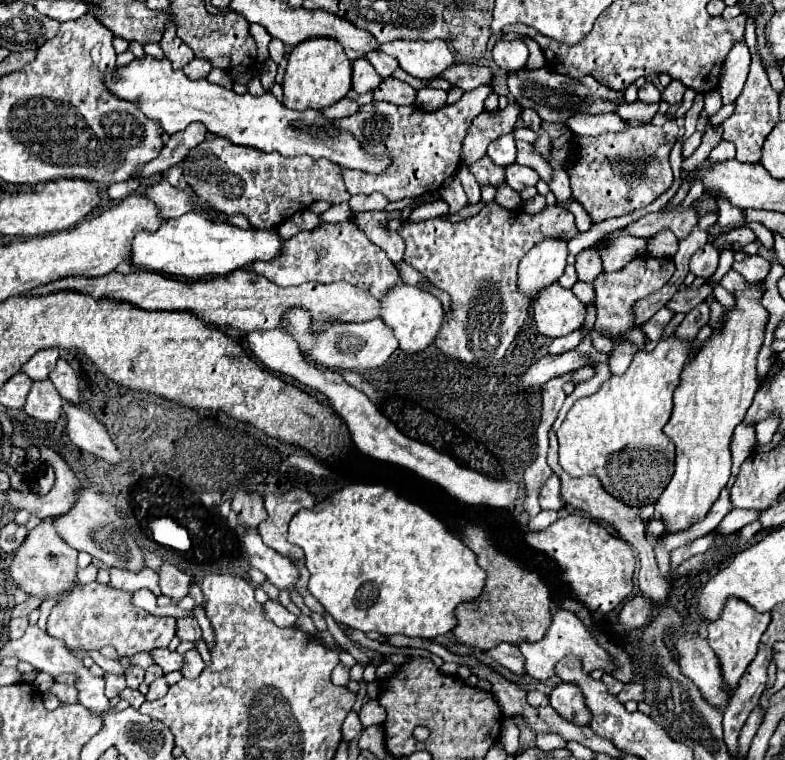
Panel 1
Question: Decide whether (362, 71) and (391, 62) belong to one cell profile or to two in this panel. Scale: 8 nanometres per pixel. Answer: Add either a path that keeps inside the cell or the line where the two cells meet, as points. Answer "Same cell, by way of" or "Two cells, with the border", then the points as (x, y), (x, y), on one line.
Two cells, with the border (364, 57), (373, 65), (377, 73), (384, 80)

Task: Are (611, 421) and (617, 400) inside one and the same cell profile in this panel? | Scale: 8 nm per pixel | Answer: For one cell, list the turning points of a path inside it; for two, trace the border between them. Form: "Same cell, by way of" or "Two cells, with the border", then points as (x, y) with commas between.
Same cell, by way of (608, 409)

